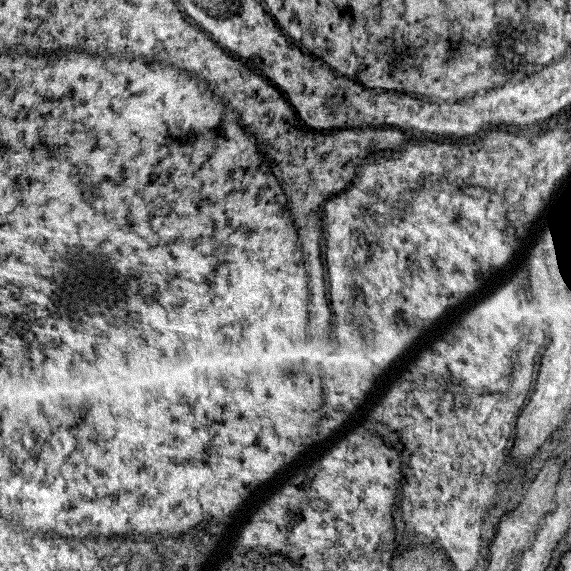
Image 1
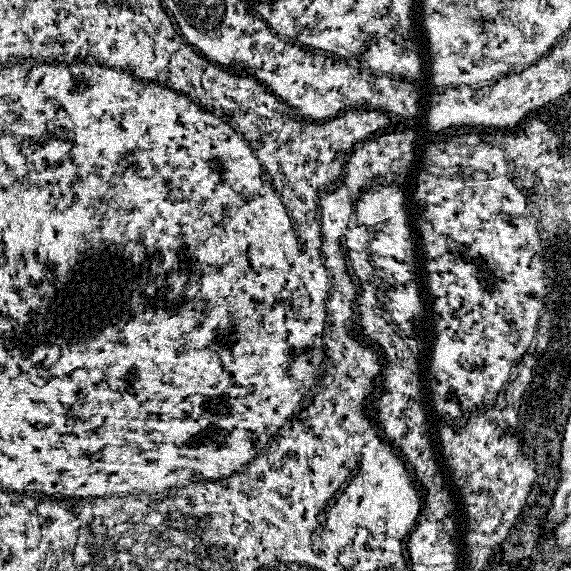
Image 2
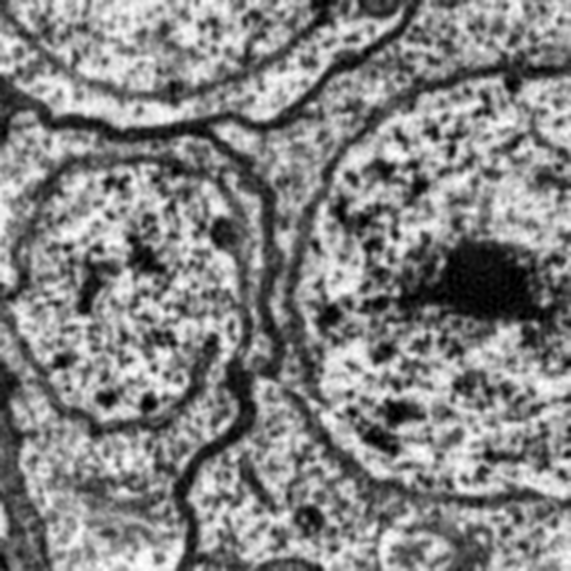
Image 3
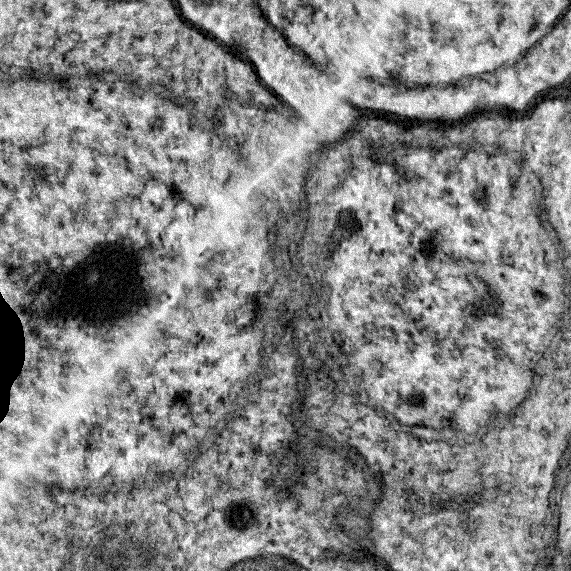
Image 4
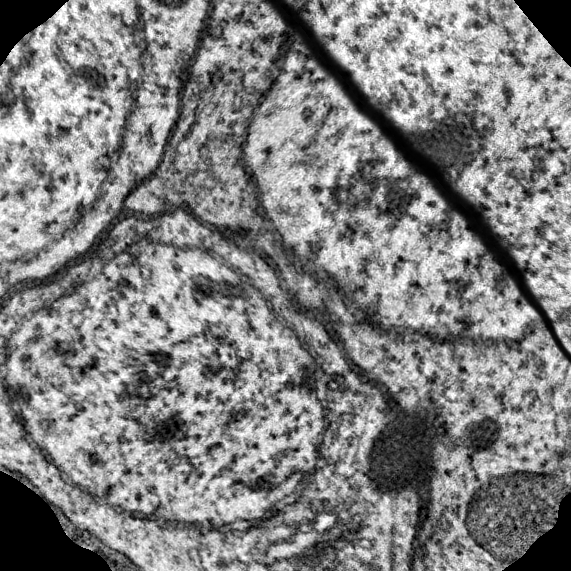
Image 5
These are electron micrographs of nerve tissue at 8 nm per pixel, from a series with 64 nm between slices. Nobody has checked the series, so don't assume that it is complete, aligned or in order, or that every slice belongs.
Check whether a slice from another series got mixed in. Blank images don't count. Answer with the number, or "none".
none

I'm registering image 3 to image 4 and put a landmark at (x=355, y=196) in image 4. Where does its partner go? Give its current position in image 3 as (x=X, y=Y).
(x=216, y=207)

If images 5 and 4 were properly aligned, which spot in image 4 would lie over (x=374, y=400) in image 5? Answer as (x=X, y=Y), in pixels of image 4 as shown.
(x=300, y=415)

